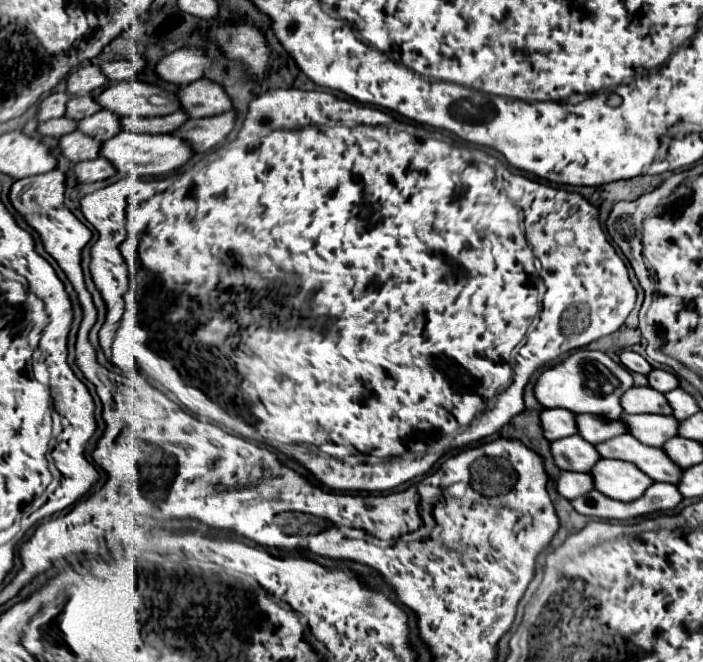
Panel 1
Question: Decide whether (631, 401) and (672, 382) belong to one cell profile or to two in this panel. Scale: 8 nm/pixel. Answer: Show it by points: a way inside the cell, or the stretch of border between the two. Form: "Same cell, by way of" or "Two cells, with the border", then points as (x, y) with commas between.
Two cells, with the border (649, 385), (650, 388), (654, 388), (654, 390), (658, 390), (658, 392), (662, 392), (662, 394), (666, 395)

